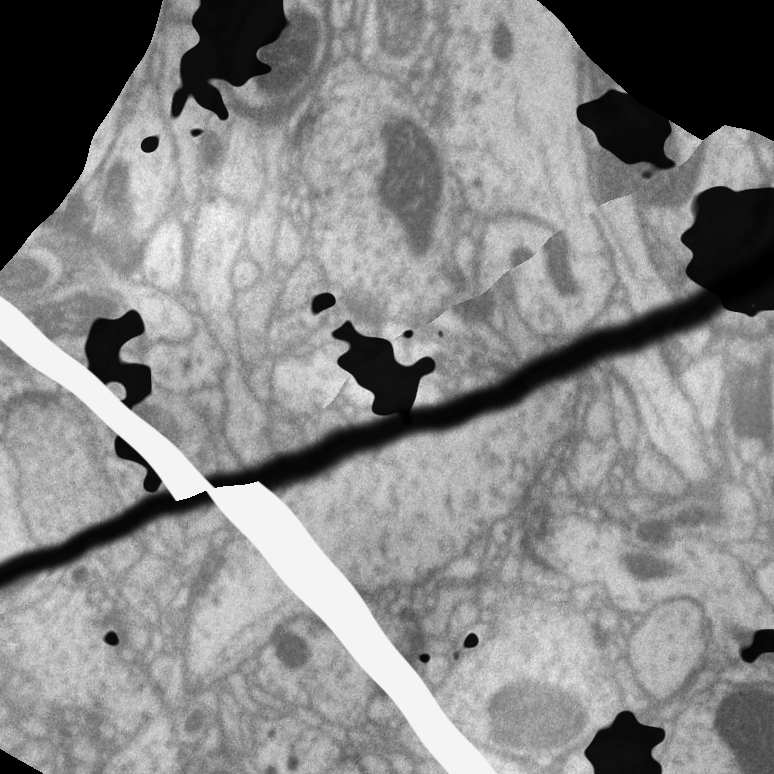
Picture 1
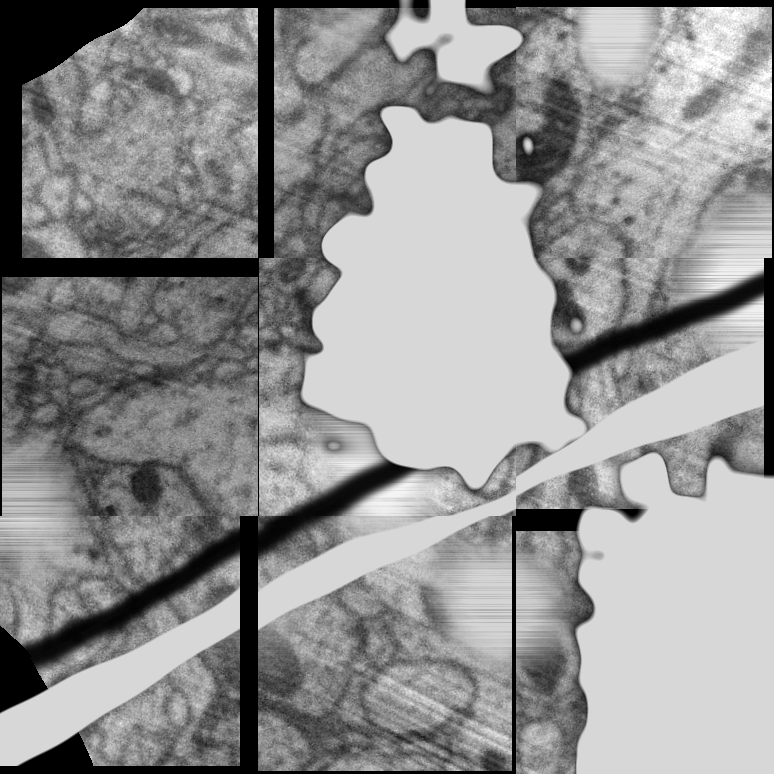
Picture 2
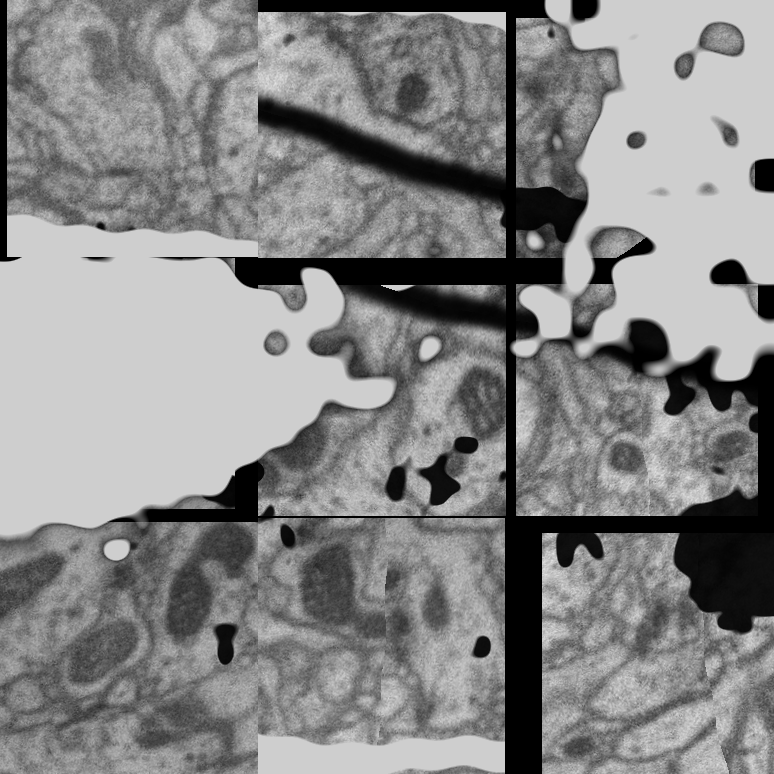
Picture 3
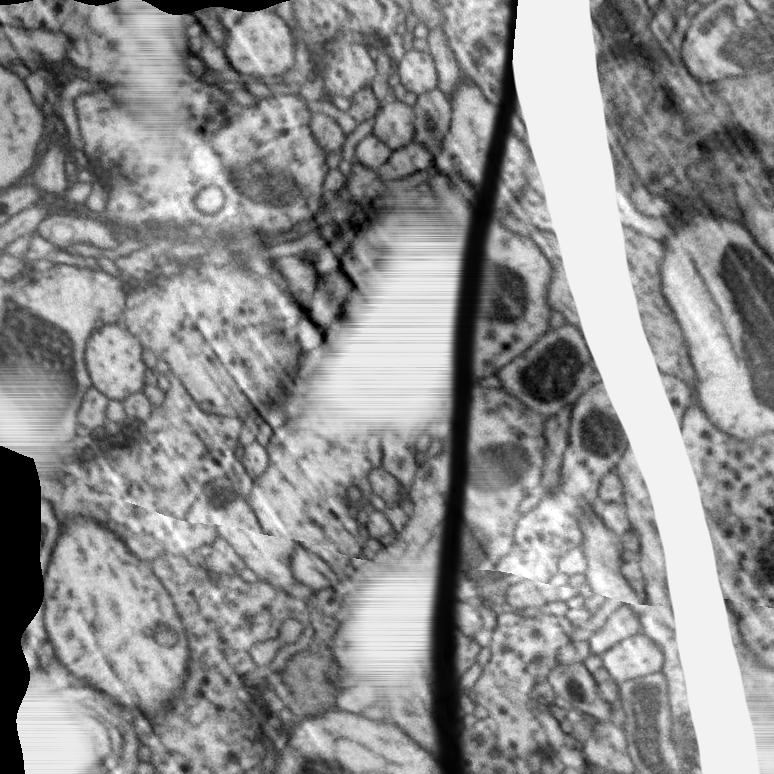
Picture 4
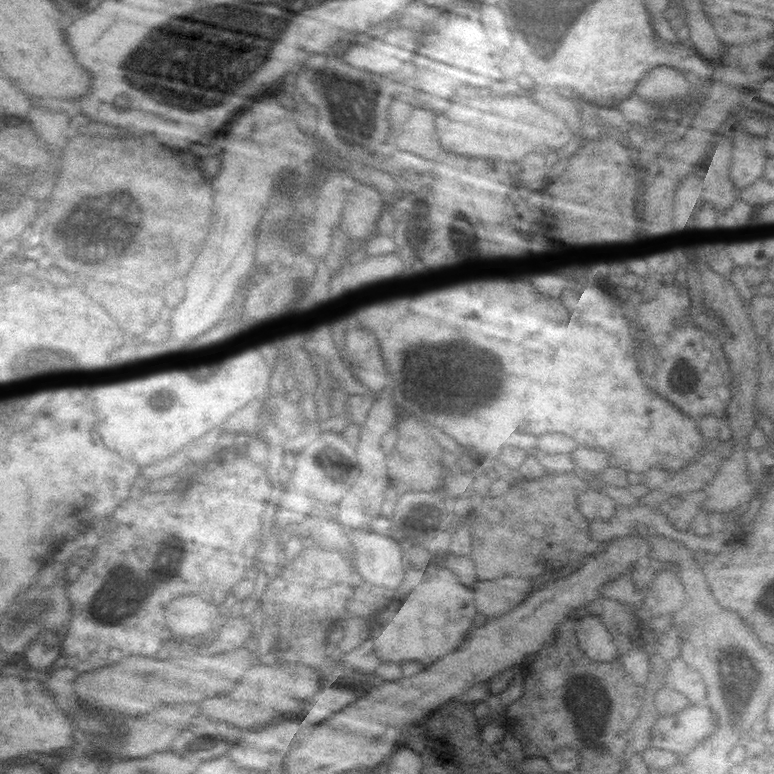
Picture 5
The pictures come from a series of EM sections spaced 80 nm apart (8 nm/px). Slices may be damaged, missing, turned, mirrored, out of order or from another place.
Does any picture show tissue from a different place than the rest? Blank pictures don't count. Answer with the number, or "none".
4

